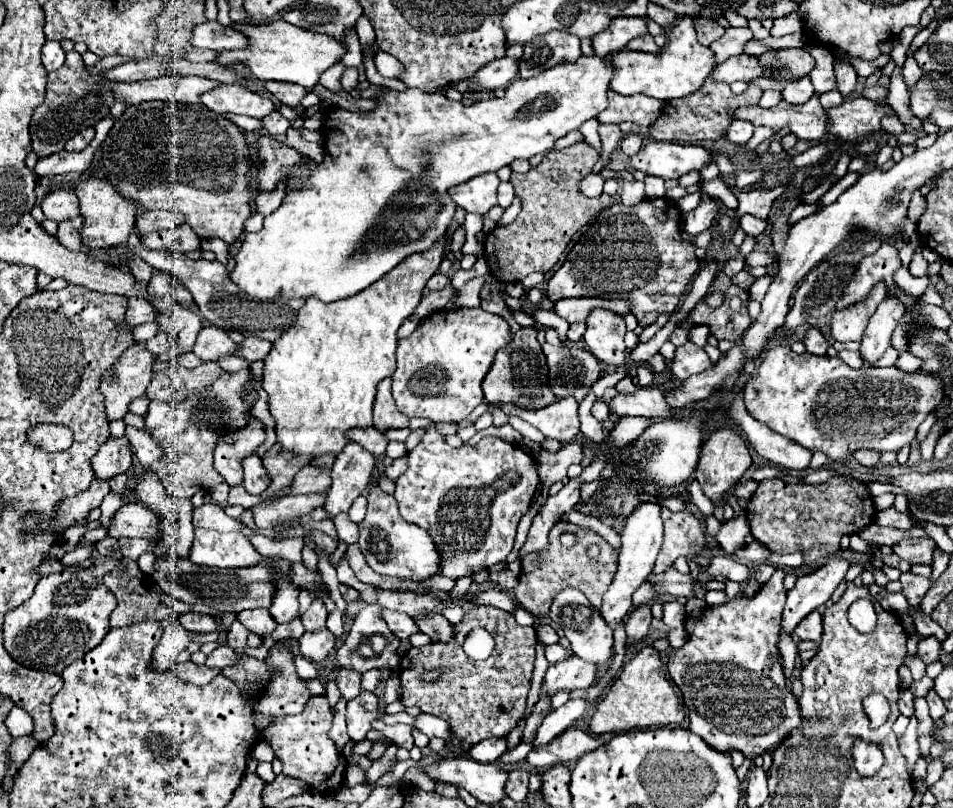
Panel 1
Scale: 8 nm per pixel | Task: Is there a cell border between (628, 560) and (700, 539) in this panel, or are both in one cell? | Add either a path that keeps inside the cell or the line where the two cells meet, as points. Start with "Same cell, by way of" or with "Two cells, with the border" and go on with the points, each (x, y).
Two cells, with the border (653, 573), (654, 564), (656, 563), (658, 554), (660, 553), (660, 550), (662, 548), (662, 544), (664, 543), (664, 521), (661, 517), (661, 507)

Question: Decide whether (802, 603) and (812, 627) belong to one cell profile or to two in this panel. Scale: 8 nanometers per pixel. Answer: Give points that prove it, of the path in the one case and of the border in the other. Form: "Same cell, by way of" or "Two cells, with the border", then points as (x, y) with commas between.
Two cells, with the border (794, 633), (796, 626), (808, 614), (810, 614), (810, 612), (813, 612), (815, 609), (818, 609)

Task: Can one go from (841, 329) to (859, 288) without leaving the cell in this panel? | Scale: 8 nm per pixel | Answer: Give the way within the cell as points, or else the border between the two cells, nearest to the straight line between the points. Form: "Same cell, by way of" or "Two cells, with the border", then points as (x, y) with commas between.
Two cells, with the border (836, 311), (846, 310), (846, 308), (858, 304), (858, 302), (863, 302), (879, 283), (886, 285), (887, 295)

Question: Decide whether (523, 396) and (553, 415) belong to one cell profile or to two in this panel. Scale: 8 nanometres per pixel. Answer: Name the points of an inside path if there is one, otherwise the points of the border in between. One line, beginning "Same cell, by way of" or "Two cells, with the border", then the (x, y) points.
Two cells, with the border (496, 406), (497, 403), (502, 403), (530, 411), (547, 408), (557, 401)

